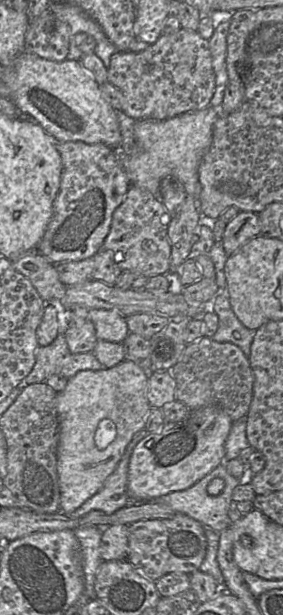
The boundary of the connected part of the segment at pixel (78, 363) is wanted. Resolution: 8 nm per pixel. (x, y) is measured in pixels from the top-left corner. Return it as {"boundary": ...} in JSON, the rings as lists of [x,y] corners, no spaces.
{"boundary":[[[59,334],[51,344],[36,348],[35,364],[19,385],[29,386],[45,382],[52,375],[69,379],[82,370],[102,369],[104,366],[93,352],[72,354],[68,349],[65,334]]]}

